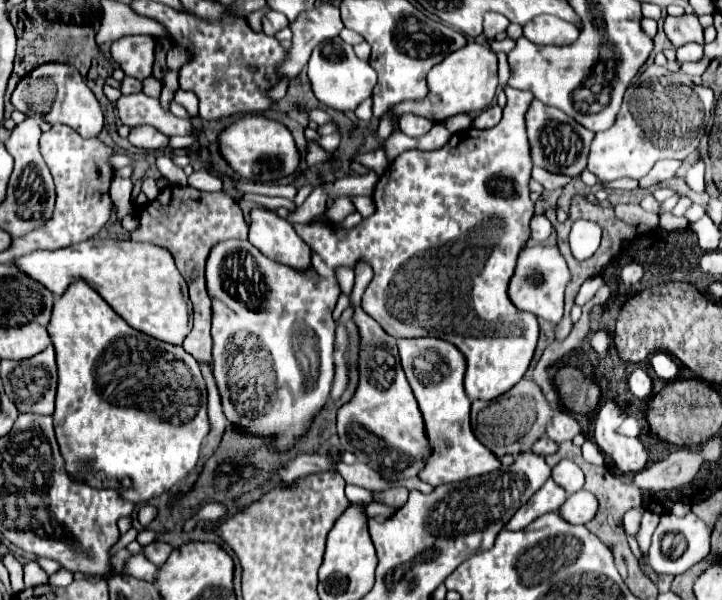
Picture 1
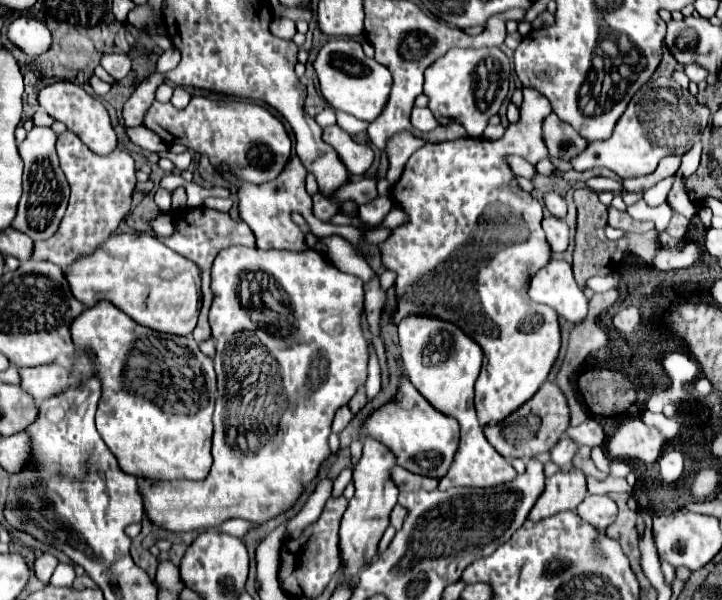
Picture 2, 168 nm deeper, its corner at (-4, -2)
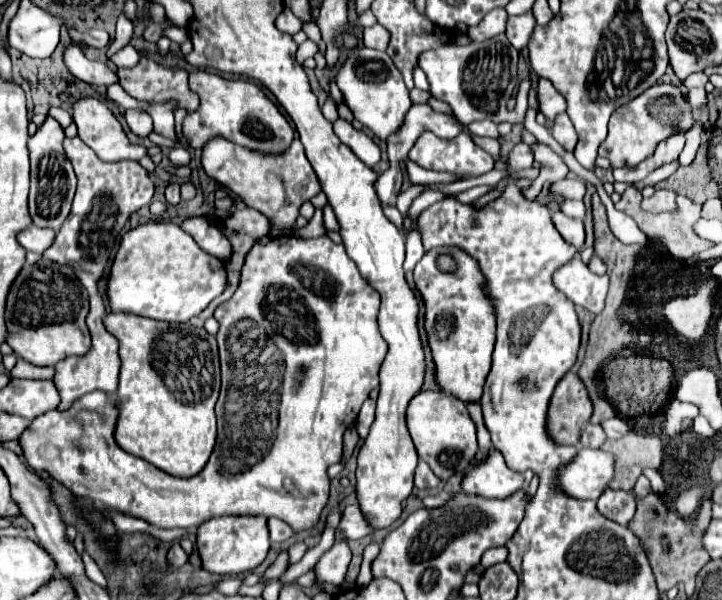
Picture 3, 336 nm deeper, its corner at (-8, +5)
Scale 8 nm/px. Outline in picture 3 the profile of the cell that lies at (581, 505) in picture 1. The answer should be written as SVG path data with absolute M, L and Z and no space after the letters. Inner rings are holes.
M608 488L598 498L598 510L608 518L622 526L628 526L636 512L636 498L632 492L626 490L612 490Z

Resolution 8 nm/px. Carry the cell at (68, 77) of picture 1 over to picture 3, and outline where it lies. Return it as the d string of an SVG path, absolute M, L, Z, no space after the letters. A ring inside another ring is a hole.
M84 98L72 104L72 116L74 122L78 126L78 136L84 144L88 144L96 156L100 156L104 162L120 162L120 160L140 160L142 156L146 156L146 148L132 144L126 136L126 132L122 130L120 122L116 120L116 116L108 110L108 106L96 98Z

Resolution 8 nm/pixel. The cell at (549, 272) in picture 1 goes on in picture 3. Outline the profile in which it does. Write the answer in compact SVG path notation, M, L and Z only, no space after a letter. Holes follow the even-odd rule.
M578 256L554 274L556 288L564 292L574 304L586 306L586 310L594 314L604 310L608 282L608 274L598 276L590 272L590 268Z

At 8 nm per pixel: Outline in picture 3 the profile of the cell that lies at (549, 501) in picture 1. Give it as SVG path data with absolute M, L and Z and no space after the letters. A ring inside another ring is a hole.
M582 448L574 462L560 472L560 486L574 498L598 500L614 478L614 466L614 454L600 448Z

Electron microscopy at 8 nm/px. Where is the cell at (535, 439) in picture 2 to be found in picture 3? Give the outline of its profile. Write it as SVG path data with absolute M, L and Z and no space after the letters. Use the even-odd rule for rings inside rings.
M568 372L554 390L548 410L548 432L556 442L576 446L584 424L592 416L592 400L578 374Z

